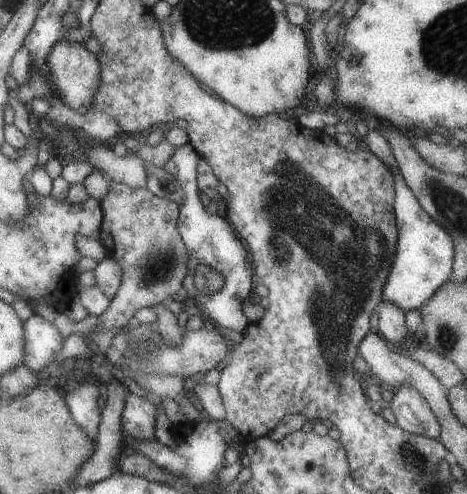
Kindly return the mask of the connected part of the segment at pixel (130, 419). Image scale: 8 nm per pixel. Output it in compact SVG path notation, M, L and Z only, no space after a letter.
M128 390L122 415L123 432L139 441L156 441L156 405Z

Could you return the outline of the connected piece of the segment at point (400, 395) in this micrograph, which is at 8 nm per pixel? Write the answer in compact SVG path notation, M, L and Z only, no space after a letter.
M404 383L393 391L390 406L395 414L397 425L402 430L431 439L440 436L441 428L431 406L422 393L412 385Z

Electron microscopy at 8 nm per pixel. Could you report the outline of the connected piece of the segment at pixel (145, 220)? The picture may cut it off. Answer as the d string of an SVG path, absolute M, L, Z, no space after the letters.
M112 182L100 204L103 221L99 239L124 271L116 296L99 316L101 328L96 331L107 331L127 326L140 308L170 302L187 275L189 252L177 229L178 203L160 198L146 187L135 189Z

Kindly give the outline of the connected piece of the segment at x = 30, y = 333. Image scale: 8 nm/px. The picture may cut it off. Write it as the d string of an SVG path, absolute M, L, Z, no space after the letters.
M38 313L24 321L26 354L24 364L41 371L57 358L66 342L60 331Z

